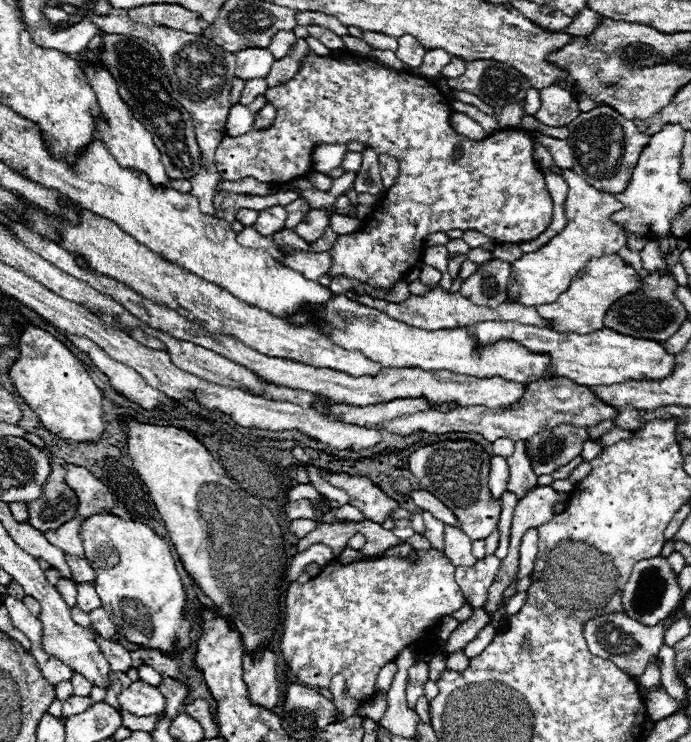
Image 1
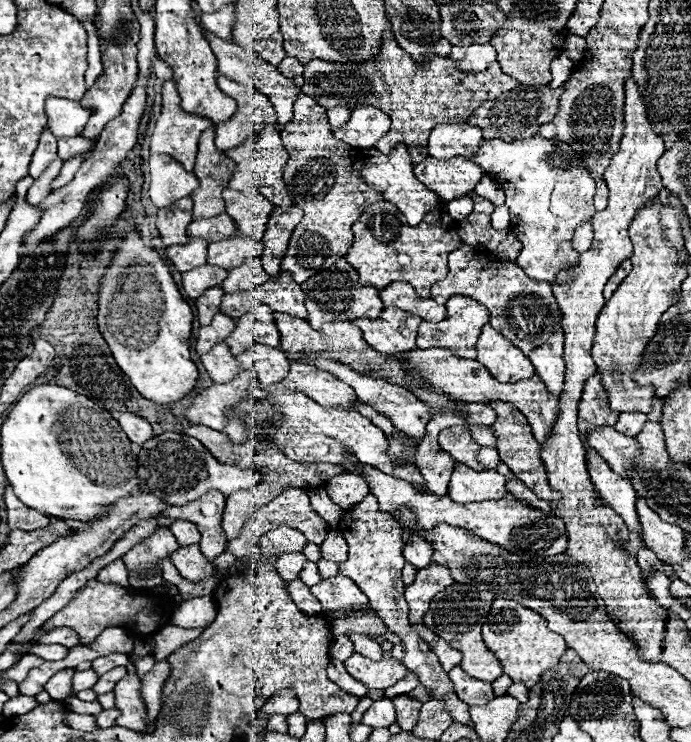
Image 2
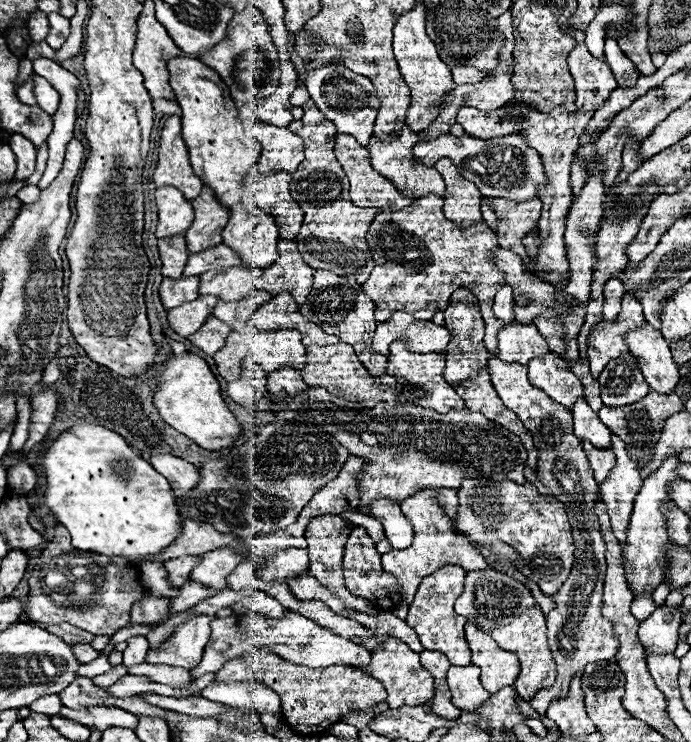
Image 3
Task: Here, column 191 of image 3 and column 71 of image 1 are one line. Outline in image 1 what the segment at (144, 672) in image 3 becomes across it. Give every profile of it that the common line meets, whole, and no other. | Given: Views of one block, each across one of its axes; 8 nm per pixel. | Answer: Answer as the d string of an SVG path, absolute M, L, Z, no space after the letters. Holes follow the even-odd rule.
M78 672L72 674L70 682L72 682L72 686L74 686L74 694L76 694L76 696L88 696L90 690L92 690L92 682L90 682L88 678L84 678L82 674L78 674Z

